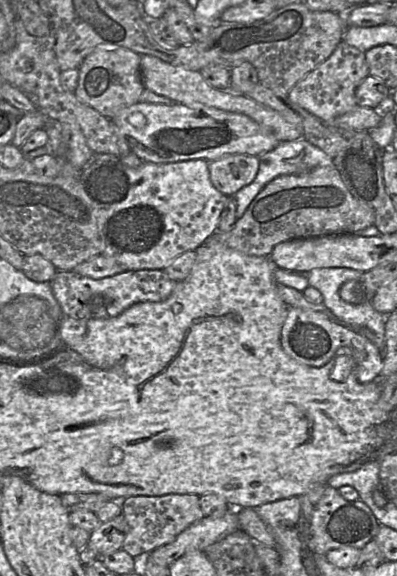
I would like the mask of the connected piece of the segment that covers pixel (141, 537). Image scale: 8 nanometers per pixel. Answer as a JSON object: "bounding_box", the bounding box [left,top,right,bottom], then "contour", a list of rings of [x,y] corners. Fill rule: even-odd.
{"bounding_box":[121,494,204,559],"contour":[[[196,494],[130,496],[121,502],[121,509],[128,524],[121,549],[136,559],[143,559],[154,549],[173,542],[181,532],[204,517]]]}

